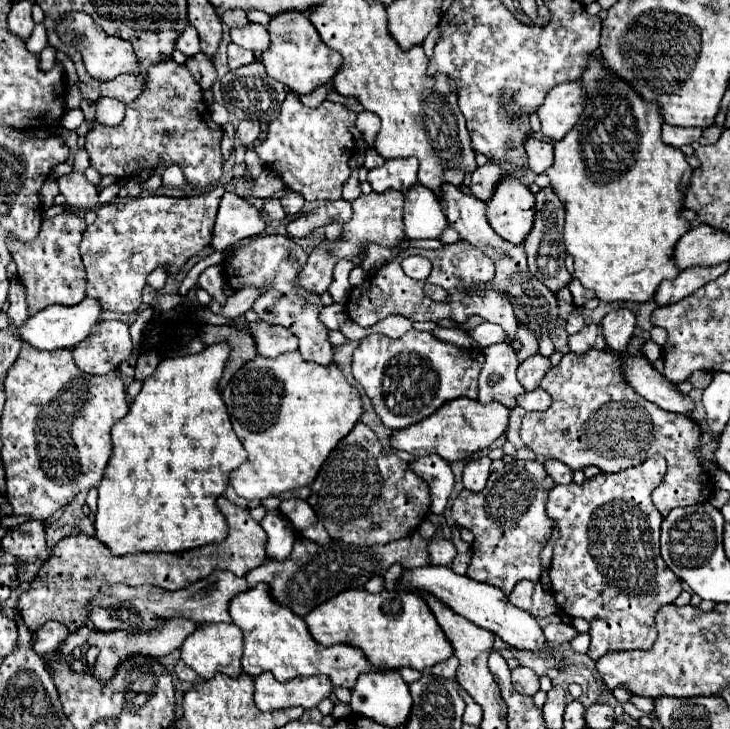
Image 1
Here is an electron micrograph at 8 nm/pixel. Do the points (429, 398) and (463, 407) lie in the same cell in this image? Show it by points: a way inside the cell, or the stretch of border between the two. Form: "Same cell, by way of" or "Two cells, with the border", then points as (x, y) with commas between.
Two cells, with the border (404, 429), (434, 415), (435, 411), (439, 410), (439, 407), (451, 402), (453, 399), (458, 399), (459, 397), (478, 399)

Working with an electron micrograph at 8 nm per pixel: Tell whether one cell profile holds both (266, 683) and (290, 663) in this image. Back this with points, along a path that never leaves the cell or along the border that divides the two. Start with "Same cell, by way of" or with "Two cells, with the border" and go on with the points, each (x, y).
Two cells, with the border (254, 678), (261, 673), (271, 672), (279, 681), (287, 682), (297, 677), (323, 674), (331, 679), (334, 686)

